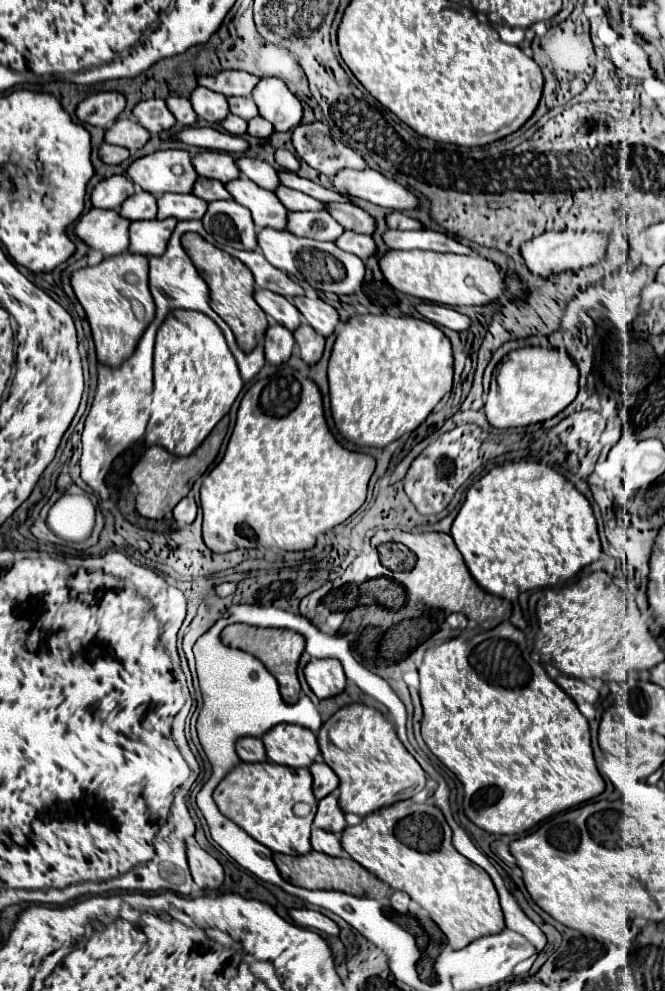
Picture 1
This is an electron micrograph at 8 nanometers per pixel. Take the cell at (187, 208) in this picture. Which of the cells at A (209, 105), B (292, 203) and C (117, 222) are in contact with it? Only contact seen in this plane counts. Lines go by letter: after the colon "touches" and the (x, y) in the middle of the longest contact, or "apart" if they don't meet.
A: apart
B: apart
C: apart

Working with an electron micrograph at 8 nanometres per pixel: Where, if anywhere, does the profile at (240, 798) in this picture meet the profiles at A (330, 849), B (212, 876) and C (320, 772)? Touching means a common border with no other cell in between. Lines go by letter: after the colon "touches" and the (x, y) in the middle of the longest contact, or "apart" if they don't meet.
A: touches (309, 838)
B: apart
C: touches (312, 784)

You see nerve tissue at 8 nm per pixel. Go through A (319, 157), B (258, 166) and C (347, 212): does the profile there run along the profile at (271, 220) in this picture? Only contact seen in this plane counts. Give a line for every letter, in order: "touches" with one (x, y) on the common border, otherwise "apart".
A: apart
B: touches (256, 183)
C: apart

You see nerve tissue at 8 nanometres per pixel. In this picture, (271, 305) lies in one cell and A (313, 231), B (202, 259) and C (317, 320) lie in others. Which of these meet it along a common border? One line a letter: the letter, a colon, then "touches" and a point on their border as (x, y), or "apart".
A: apart
B: touches (259, 305)
C: touches (297, 309)

